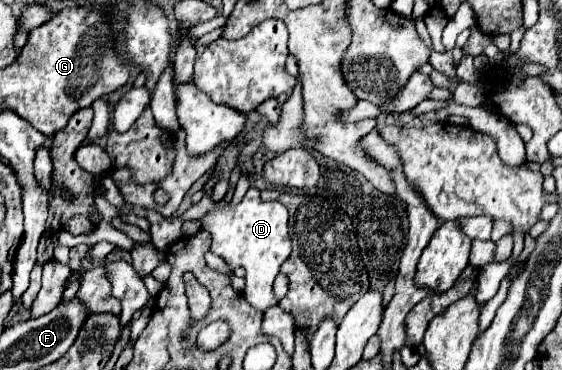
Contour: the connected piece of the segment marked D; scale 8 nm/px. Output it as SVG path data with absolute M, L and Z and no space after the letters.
M250 188L238 206L220 206L202 218L202 228L212 236L212 252L226 260L226 264L236 270L242 266L246 270L246 300L260 312L274 306L272 282L280 272L282 262L290 256L288 238L288 210L280 202L262 202L260 192Z

